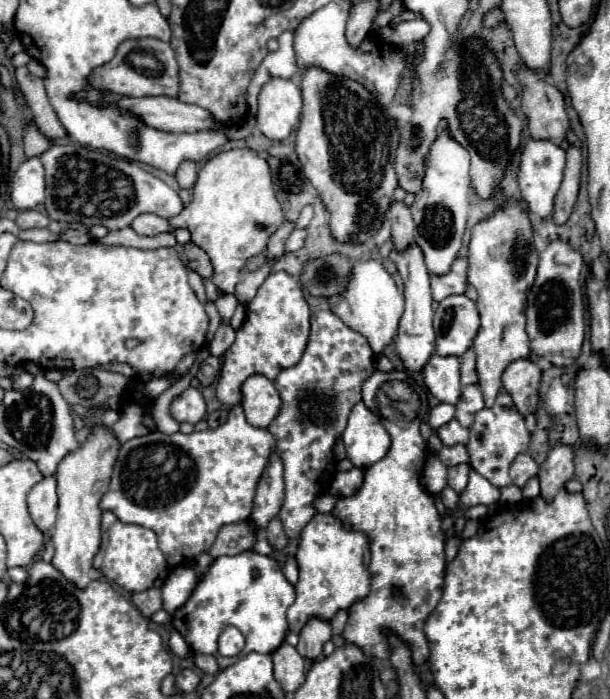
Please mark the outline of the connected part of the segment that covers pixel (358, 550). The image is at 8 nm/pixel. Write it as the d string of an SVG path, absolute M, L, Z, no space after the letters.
M317 513L301 531L295 561L299 567L299 583L295 585L297 599L287 611L289 631L301 633L311 617L333 621L343 609L347 611L353 603L361 601L369 593L369 537L363 531L343 525L333 515Z

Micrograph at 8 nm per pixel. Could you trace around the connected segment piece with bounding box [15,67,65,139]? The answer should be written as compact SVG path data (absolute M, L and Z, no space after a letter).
M17 67L15 77L17 77L17 83L19 83L25 99L27 99L30 115L35 119L39 131L49 139L65 137L65 129L49 103L44 81L31 75L27 71L27 67Z

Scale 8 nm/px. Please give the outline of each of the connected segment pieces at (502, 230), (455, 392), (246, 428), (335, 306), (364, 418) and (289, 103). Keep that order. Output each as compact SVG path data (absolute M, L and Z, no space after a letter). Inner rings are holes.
M507 201L505 209L473 227L469 243L469 283L479 293L477 309L481 315L473 351L477 355L479 387L483 391L485 407L491 407L501 393L501 375L509 363L531 357L525 331L525 301L535 279L537 259L539 253L533 247L533 225L517 201Z
M433 355L425 365L423 379L427 389L443 403L457 403L461 397L461 381L459 381L459 359Z
M235 405L229 411L229 417L217 429L193 431L189 435L173 433L165 435L153 431L149 435L131 439L121 445L119 457L111 475L109 491L101 499L103 511L113 511L123 523L135 523L155 531L159 549L167 555L167 563L171 567L191 565L197 555L207 553L223 525L245 521L253 509L253 497L257 491L257 483L263 475L263 469L269 463L269 457L275 449L275 437L267 429L251 427L243 415L243 407ZM151 453L151 467L143 473L143 459Z
M377 259L359 261L351 265L349 281L343 293L327 297L329 309L349 327L359 331L369 339L369 345L375 353L381 353L387 343L397 335L397 325L403 315L403 293L397 289L391 273L385 271L383 263Z
M363 401L355 403L349 415L349 423L343 431L343 443L347 457L359 469L367 469L389 451L389 433L381 425L379 415L369 411Z
M271 79L259 95L257 127L271 141L285 141L299 123L303 99L291 79Z

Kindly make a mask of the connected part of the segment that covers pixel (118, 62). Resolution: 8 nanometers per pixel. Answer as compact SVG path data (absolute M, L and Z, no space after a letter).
M143 37L143 39L127 39L119 45L115 57L93 69L87 83L95 89L107 89L119 95L133 95L133 97L149 97L149 95L167 95L175 97L179 79L177 79L177 61L175 53L169 47L169 43L155 39L155 37Z

